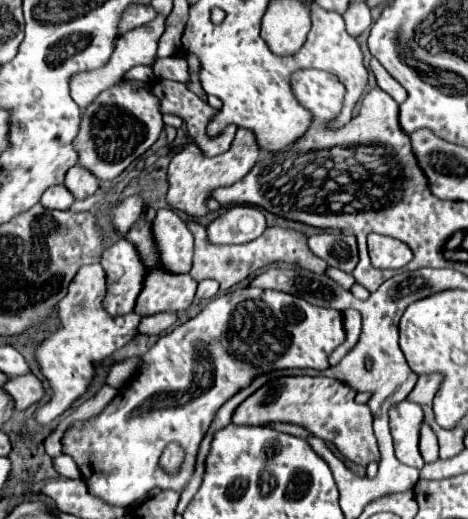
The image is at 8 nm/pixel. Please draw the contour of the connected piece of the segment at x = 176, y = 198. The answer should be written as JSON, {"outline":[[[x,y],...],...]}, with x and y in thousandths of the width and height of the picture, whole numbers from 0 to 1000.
{"outline":[[[506,249],[506,260],[494,276],[494,287],[485,295],[472,295],[464,303],[442,303],[417,276],[400,276],[382,295],[370,299],[361,314],[361,368],[357,368],[357,387],[370,403],[387,403],[408,418],[434,418],[447,410],[438,399],[442,380],[451,380],[451,368],[464,360],[498,356],[515,341],[532,333],[532,326],[549,314],[553,306],[553,279],[545,268],[545,256],[536,249]]]}

